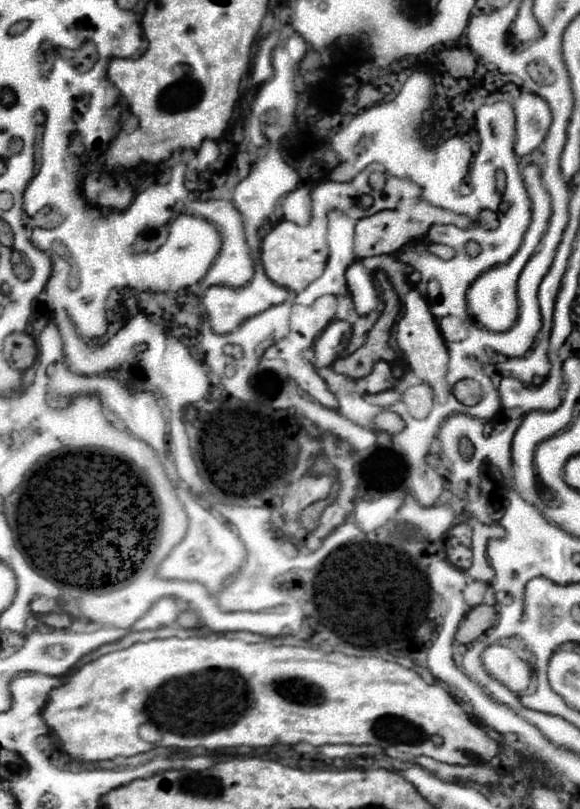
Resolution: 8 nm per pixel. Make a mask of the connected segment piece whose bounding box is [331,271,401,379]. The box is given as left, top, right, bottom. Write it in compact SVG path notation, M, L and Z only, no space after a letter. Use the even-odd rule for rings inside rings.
M377 271L373 275L373 281L375 281L377 289L381 291L381 297L383 297L383 303L385 303L385 307L381 311L381 317L377 319L373 329L367 333L367 339L365 339L361 349L357 349L349 357L335 359L335 363L331 365L335 373L341 373L341 375L351 377L351 379L361 379L361 377L369 375L373 365L381 359L385 359L385 361L395 359L395 353L389 347L389 335L391 335L391 327L393 327L393 323L395 323L395 319L401 311L399 297L393 291L391 283L389 283L389 279L385 277L383 271Z

